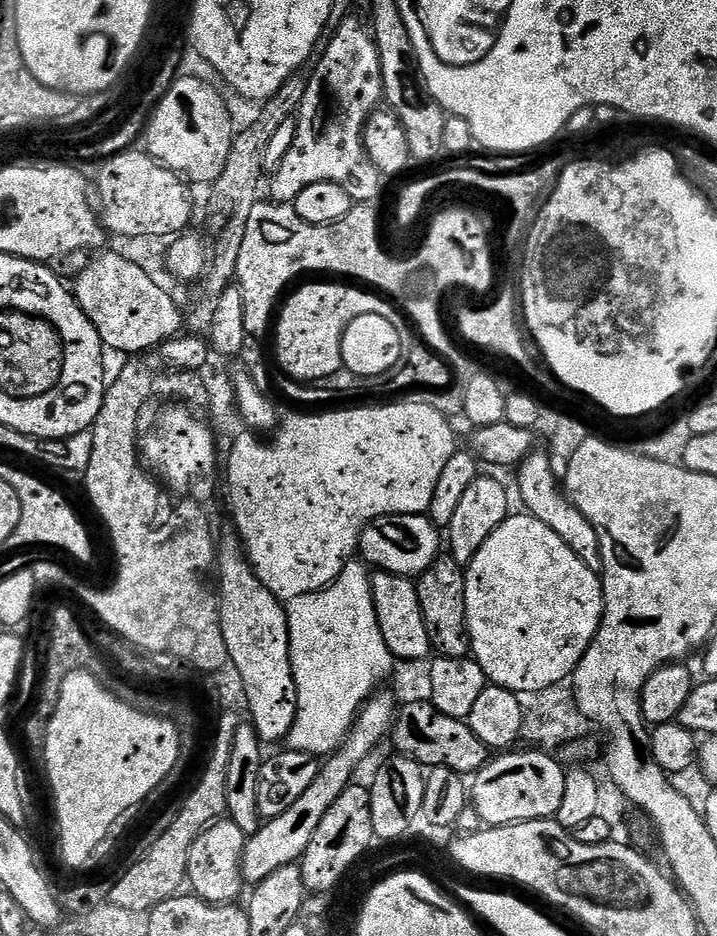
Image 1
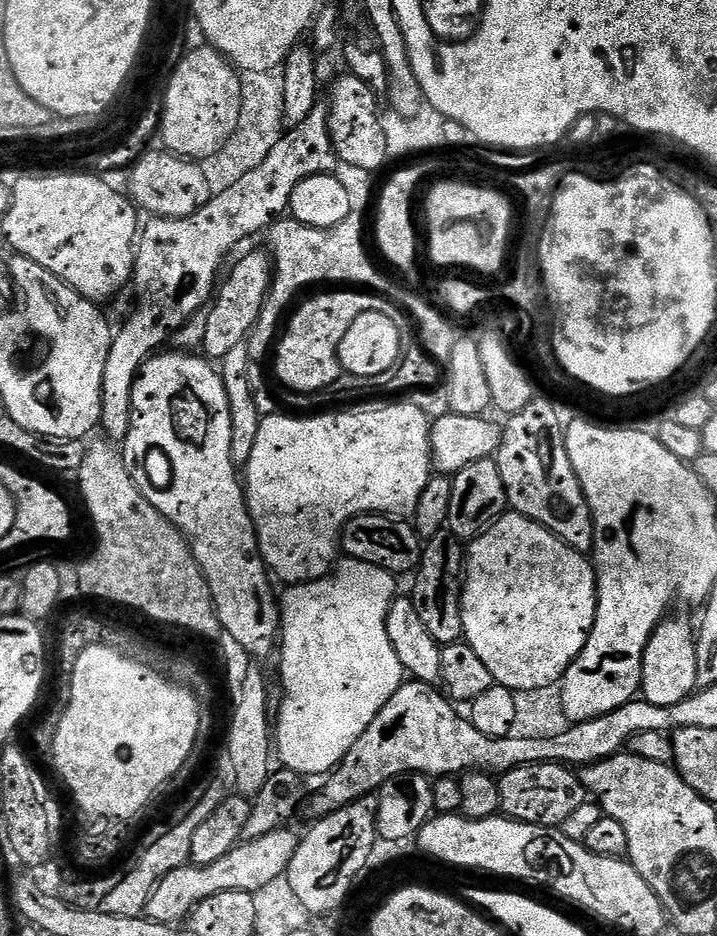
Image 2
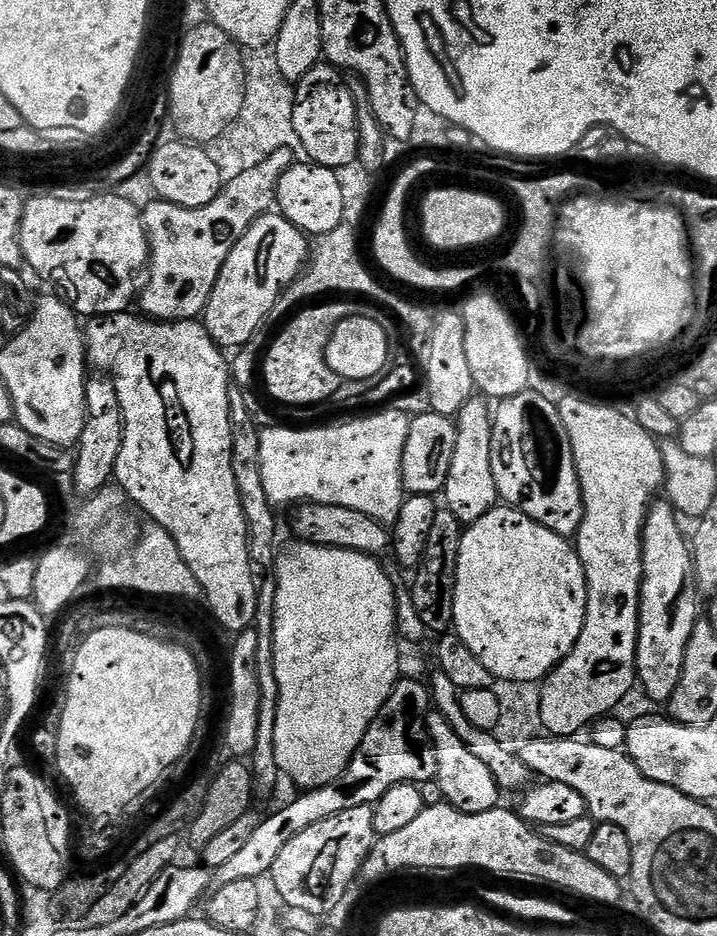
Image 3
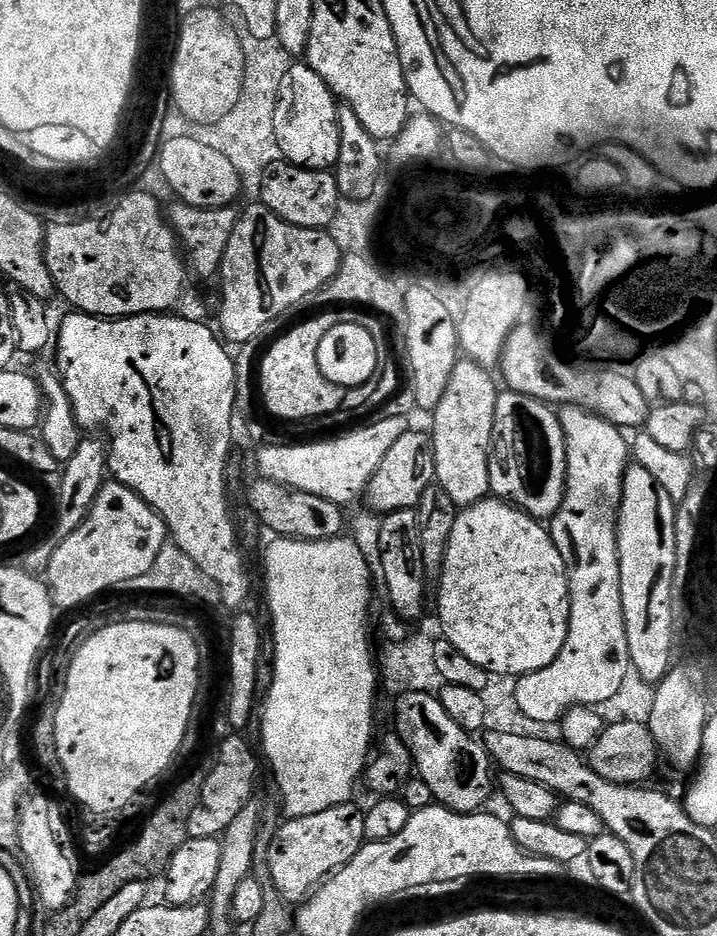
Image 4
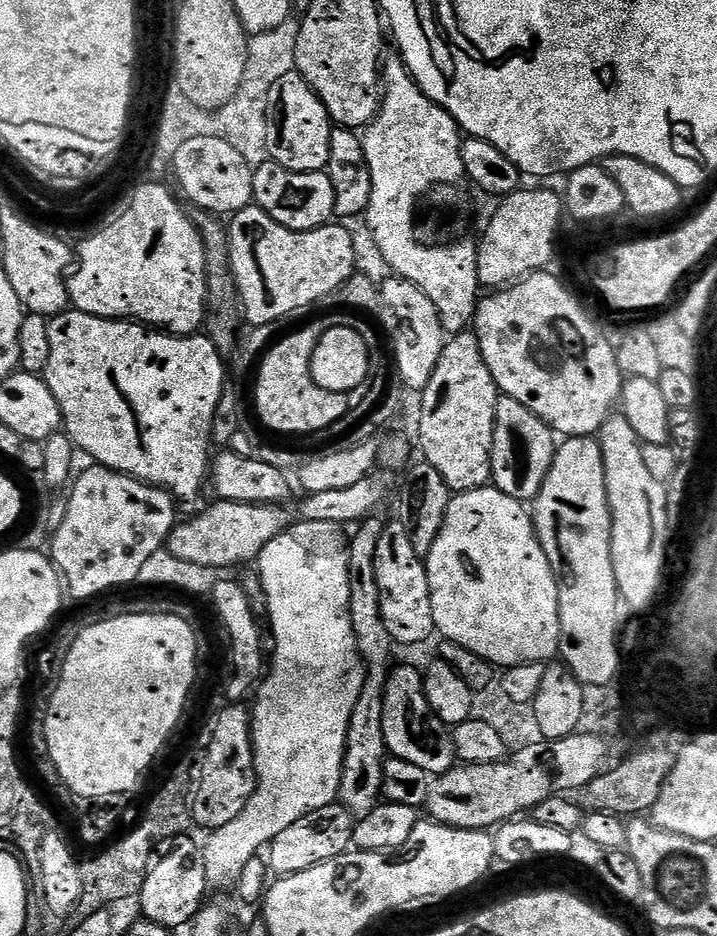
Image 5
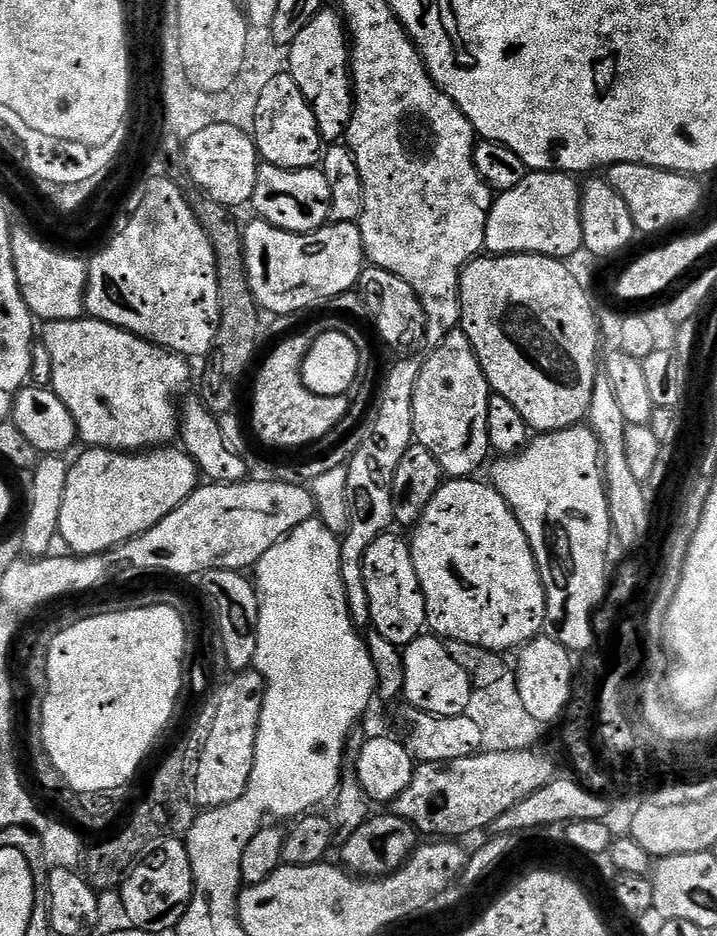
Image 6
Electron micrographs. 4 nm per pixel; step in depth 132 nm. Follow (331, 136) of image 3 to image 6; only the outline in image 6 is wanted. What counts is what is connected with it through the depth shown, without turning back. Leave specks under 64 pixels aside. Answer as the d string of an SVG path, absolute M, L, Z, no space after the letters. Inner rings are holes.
M287 74L272 79L262 89L252 132L261 161L282 170L315 168L321 163L322 153L326 148L320 137L318 122L314 122L314 110L310 110L310 102L302 98L302 90L298 90L294 78Z

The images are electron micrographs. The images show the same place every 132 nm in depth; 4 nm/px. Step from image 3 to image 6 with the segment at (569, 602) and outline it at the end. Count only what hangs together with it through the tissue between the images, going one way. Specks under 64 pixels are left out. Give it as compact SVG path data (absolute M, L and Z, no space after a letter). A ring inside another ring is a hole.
M448 478L440 485L438 494L430 498L422 518L411 529L410 543L412 546L412 557L414 558L414 570L418 570L418 582L422 586L422 594L426 598L426 614L428 615L428 628L435 635L445 641L457 640L458 642L470 642L470 646L482 646L486 650L494 650L501 654L508 654L508 651L519 650L532 643L537 636L545 631L548 620L548 607L546 606L546 594L544 583L540 577L540 571L536 565L534 554L530 550L530 542L518 522L518 518L510 510L510 506L493 488L491 483L479 484L476 478Z

